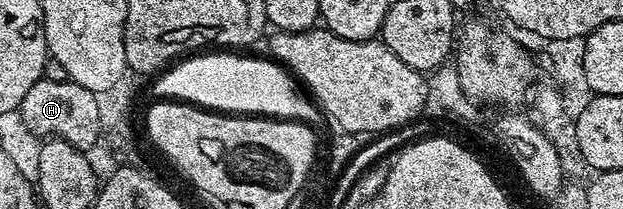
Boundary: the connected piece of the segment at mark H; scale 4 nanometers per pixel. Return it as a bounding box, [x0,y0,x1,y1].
[19,77,103,149]

